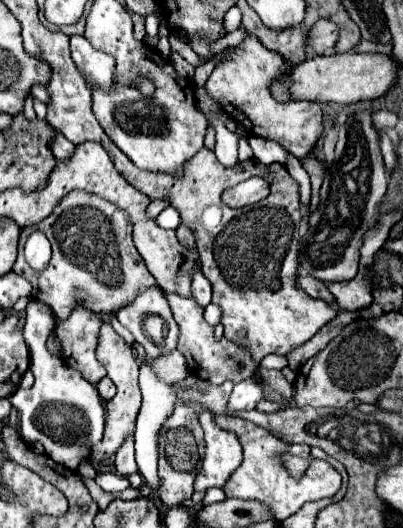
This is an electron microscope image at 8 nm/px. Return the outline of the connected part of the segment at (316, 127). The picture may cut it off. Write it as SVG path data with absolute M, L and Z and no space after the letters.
M245 32L245 38L239 46L227 48L227 58L217 62L205 90L207 94L221 104L223 112L239 122L247 130L247 120L251 124L251 134L267 140L277 140L297 158L305 158L317 138L323 132L323 112L317 102L275 102L269 84L275 76L281 76L285 70L285 62L277 52L265 48L255 36Z

